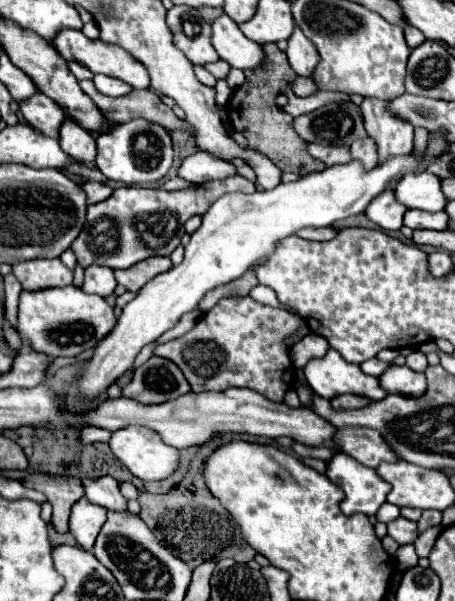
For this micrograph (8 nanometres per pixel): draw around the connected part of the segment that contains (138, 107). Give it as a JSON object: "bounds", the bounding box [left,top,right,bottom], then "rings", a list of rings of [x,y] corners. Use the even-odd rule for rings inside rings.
{"bounds":[80,81,188,131],"rings":[[[80,81],[80,89],[86,95],[90,95],[90,99],[94,99],[94,105],[100,109],[104,119],[110,121],[112,125],[142,117],[146,121],[162,125],[168,131],[172,131],[172,129],[188,129],[186,121],[178,119],[174,115],[174,111],[168,105],[164,105],[160,101],[160,97],[152,89],[140,89],[140,91],[134,89],[132,93],[128,93],[124,97],[102,95],[94,87],[92,81]]]}

